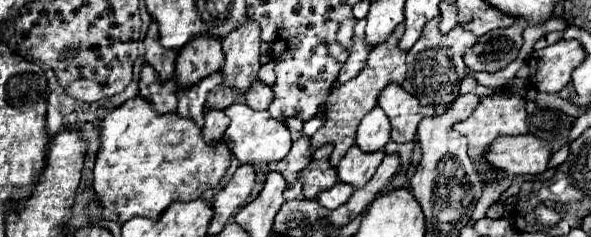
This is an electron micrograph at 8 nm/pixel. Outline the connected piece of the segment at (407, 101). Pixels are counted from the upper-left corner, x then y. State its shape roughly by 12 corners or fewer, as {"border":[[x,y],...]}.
{"border":[[401,84],[379,94],[379,106],[391,120],[391,140],[415,138],[423,116],[423,106]]}

